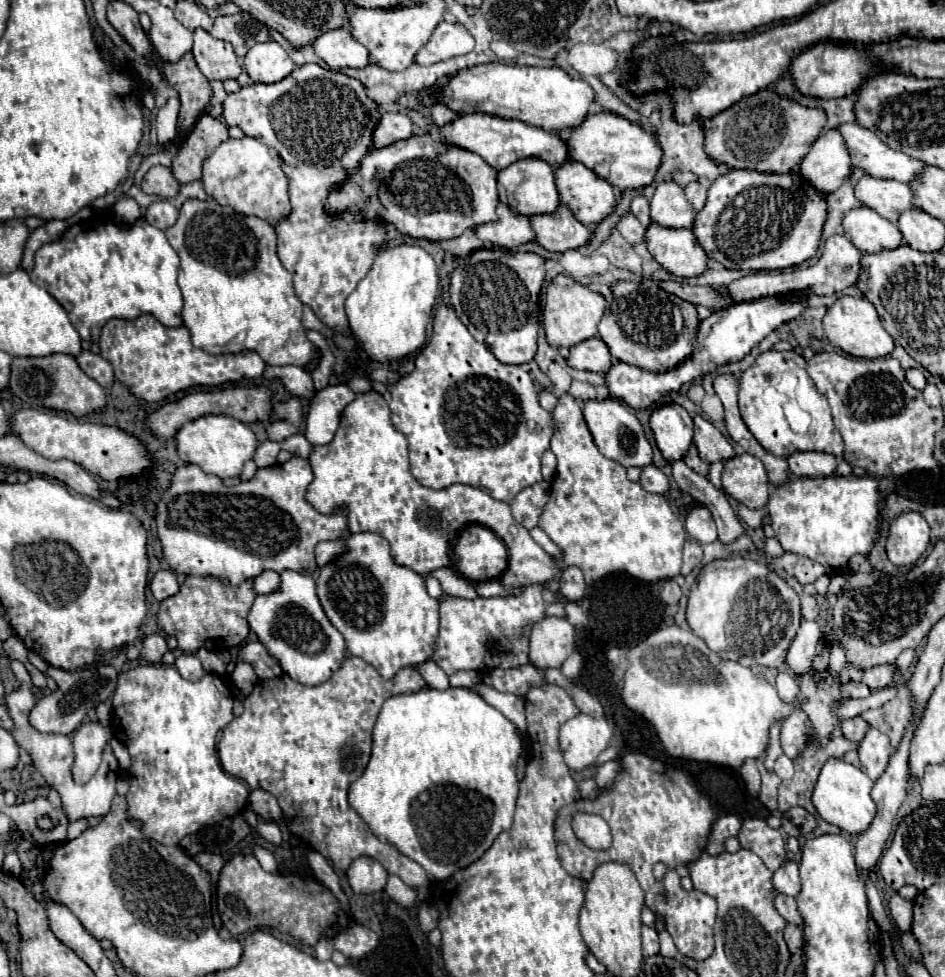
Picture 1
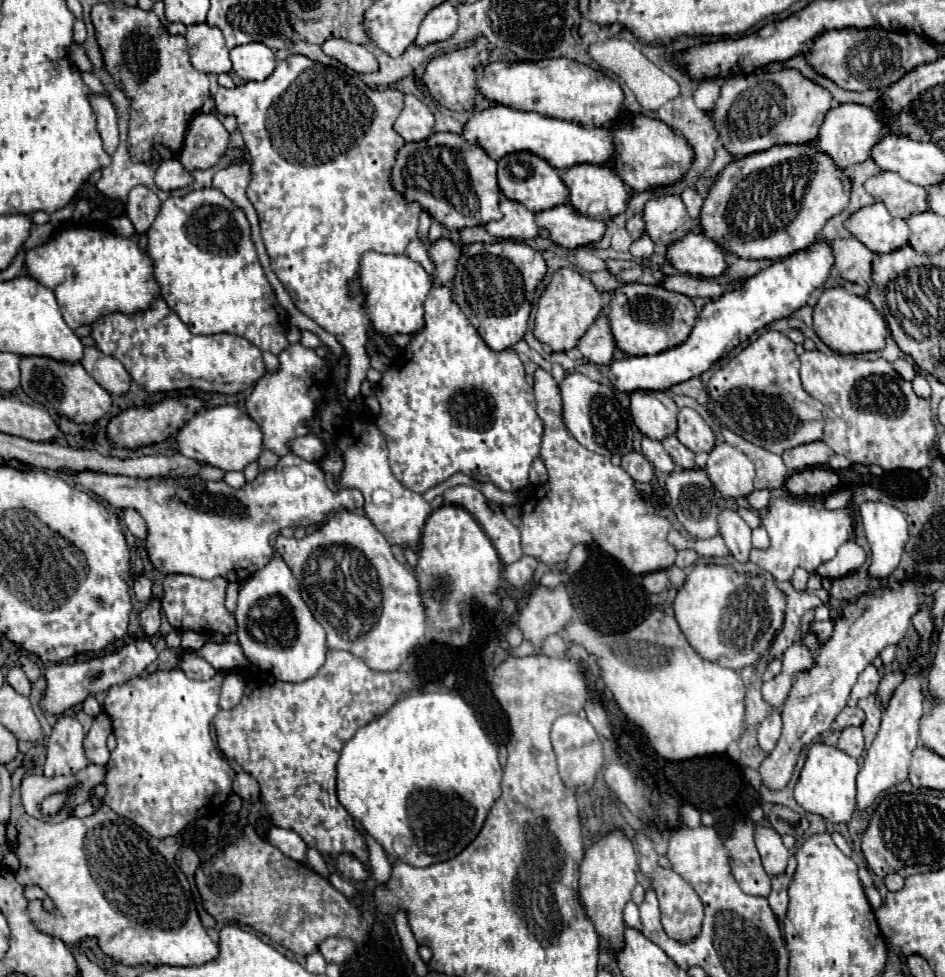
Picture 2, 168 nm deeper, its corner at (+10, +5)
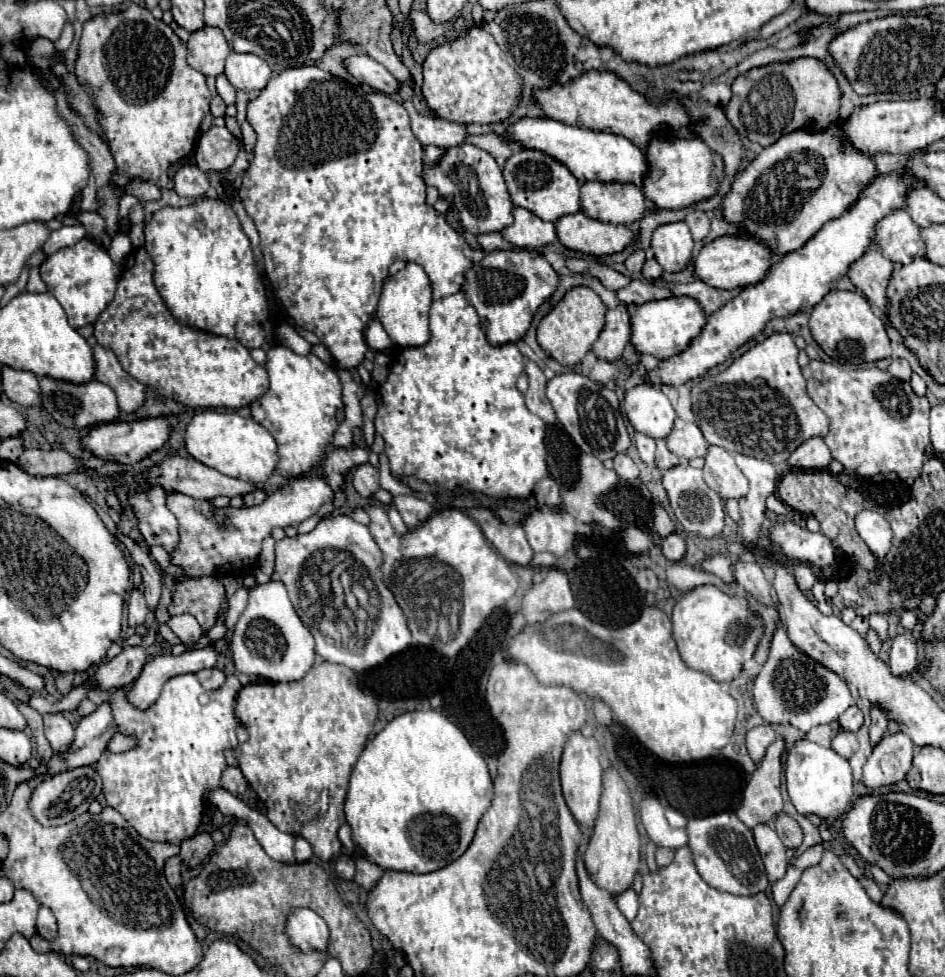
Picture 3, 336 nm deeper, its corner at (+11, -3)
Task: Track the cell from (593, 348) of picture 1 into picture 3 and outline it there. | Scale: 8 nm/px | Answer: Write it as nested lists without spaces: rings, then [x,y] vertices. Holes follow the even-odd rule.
[[[619,304],[617,308],[607,312],[607,322],[593,344],[593,352],[599,360],[621,360],[621,354],[625,346],[629,344],[631,328],[629,328],[629,312],[625,304]]]

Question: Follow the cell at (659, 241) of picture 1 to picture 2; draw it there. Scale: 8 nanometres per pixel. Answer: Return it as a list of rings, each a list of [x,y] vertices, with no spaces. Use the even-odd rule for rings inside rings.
[[[694,232],[670,244],[666,258],[678,272],[702,278],[718,278],[728,268],[726,252],[708,236]]]

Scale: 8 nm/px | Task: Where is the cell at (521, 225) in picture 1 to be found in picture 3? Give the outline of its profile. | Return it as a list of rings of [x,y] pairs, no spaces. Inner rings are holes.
[[[513,208],[513,218],[515,222],[501,234],[517,248],[541,248],[557,238],[553,222],[545,222],[525,208]]]

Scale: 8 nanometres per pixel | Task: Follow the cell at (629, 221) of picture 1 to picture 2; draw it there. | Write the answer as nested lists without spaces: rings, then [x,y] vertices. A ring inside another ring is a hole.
[[[642,236],[640,240],[632,242],[630,254],[636,256],[636,258],[650,258],[654,254],[654,244],[652,244],[650,236]]]

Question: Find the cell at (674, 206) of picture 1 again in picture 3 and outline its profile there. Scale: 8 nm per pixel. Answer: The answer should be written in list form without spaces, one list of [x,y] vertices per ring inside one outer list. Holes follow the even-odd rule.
[[[683,220],[661,224],[653,232],[651,248],[655,252],[657,262],[663,266],[663,270],[669,272],[683,270],[693,252],[693,238],[689,226]]]

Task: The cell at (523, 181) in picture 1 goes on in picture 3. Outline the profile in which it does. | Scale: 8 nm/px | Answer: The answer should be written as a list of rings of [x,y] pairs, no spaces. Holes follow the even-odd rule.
[[[519,150],[503,166],[503,178],[515,206],[529,208],[541,220],[555,222],[565,214],[575,214],[579,206],[579,182],[557,160],[539,150]]]

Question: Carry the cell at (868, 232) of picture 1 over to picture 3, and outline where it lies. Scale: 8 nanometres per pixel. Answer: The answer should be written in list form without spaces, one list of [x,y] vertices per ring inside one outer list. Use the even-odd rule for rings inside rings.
[[[905,210],[891,212],[877,224],[877,232],[873,244],[881,250],[881,254],[893,264],[909,264],[913,256],[925,254],[925,244],[919,236],[919,226],[909,218]]]

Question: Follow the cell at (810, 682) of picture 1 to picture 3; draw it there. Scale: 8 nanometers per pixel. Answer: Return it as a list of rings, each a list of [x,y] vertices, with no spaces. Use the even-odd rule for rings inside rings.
[[[779,736],[769,748],[763,762],[753,772],[745,792],[743,802],[735,810],[739,820],[753,828],[775,818],[783,810],[781,798],[781,754],[785,750],[785,738]]]

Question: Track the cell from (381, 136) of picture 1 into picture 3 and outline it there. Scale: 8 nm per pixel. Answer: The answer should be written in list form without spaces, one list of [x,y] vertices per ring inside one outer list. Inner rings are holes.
[[[405,100],[403,106],[411,116],[411,130],[423,148],[429,144],[439,148],[451,148],[459,146],[465,140],[467,132],[461,124],[441,120],[435,114],[421,114],[411,100]]]

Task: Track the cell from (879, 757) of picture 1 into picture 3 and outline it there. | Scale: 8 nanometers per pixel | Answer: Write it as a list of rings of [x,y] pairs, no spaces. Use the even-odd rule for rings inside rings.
[[[841,730],[841,732],[831,740],[831,748],[833,748],[837,754],[841,754],[843,758],[851,758],[851,756],[857,752],[859,742],[857,742],[857,736],[855,736],[853,732]]]

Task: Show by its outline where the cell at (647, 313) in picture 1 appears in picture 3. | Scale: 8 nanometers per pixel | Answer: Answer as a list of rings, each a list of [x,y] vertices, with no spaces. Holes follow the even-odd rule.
[[[671,296],[665,300],[653,300],[645,302],[641,306],[635,306],[633,312],[629,312],[631,320],[631,344],[639,354],[651,354],[657,360],[667,360],[679,352],[683,352],[689,342],[701,332],[705,326],[705,314],[701,306],[689,298],[689,296]]]

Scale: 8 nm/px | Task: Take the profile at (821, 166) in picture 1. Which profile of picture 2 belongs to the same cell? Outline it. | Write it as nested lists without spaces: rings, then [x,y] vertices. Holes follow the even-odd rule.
[[[838,104],[828,114],[820,128],[816,148],[822,148],[822,152],[830,152],[834,156],[834,162],[840,168],[848,168],[852,164],[858,164],[862,160],[870,158],[872,146],[880,142],[884,136],[888,136],[888,128],[884,124],[884,112],[876,106],[864,106],[864,104]]]

